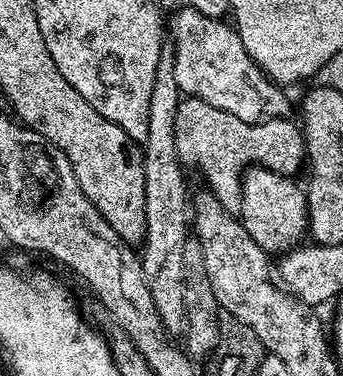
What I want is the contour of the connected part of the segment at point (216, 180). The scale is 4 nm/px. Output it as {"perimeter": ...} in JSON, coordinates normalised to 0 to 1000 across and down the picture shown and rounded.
{"perimeter":[[[551,255],[528,263],[519,282],[519,314],[513,316],[513,375],[519,378],[519,420],[528,436],[557,441],[563,436],[571,447],[586,447],[595,455],[595,468],[606,476],[615,519],[630,524],[630,535],[650,548],[665,564],[679,569],[697,566],[706,548],[706,495],[711,492],[711,463],[726,447],[743,441],[752,447],[784,447],[810,463],[851,473],[866,463],[863,455],[883,449],[892,436],[892,396],[886,391],[886,354],[878,332],[851,322],[851,314],[831,314],[825,319],[767,319],[758,330],[732,330],[729,324],[706,324],[706,314],[682,314],[682,303],[659,303],[659,293],[636,293],[636,282],[612,282],[612,271],[589,271],[574,255]]]}

